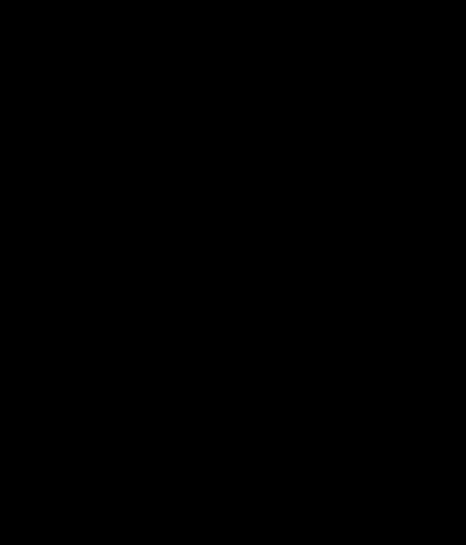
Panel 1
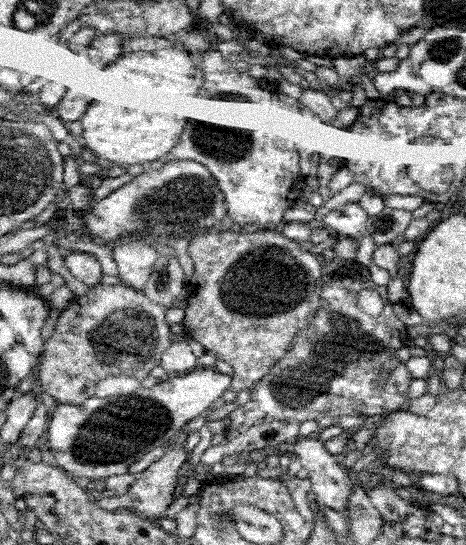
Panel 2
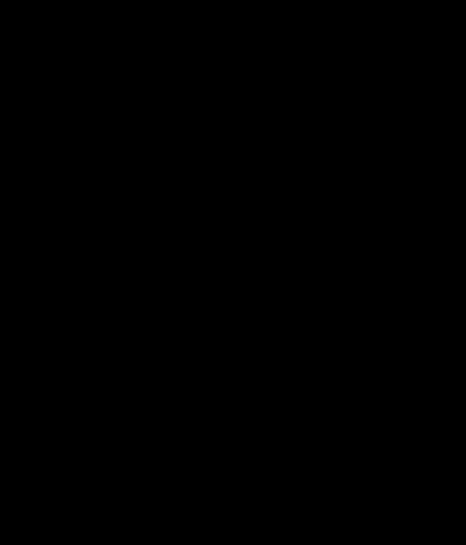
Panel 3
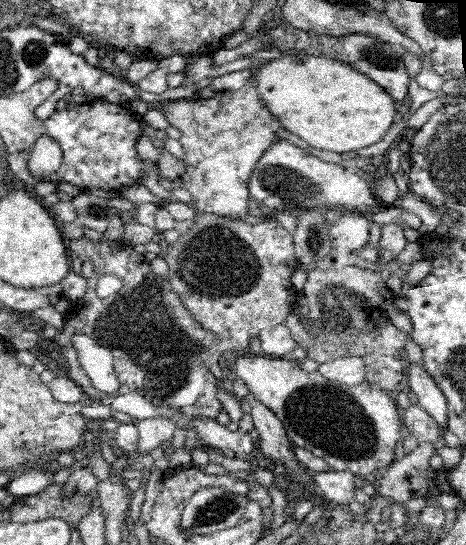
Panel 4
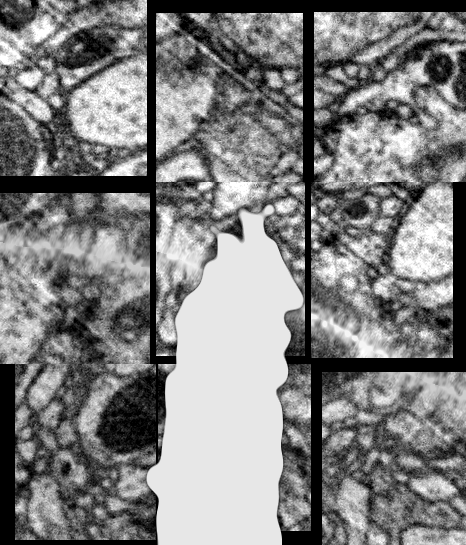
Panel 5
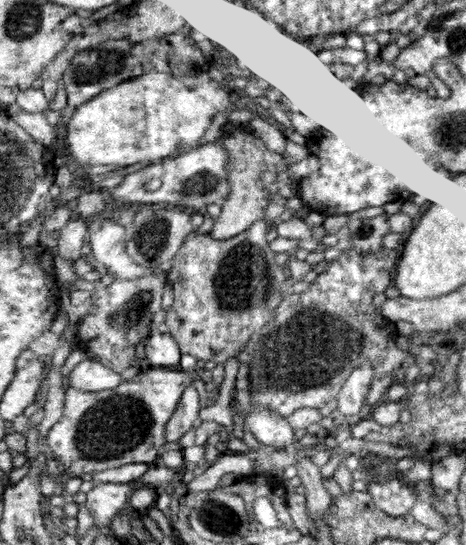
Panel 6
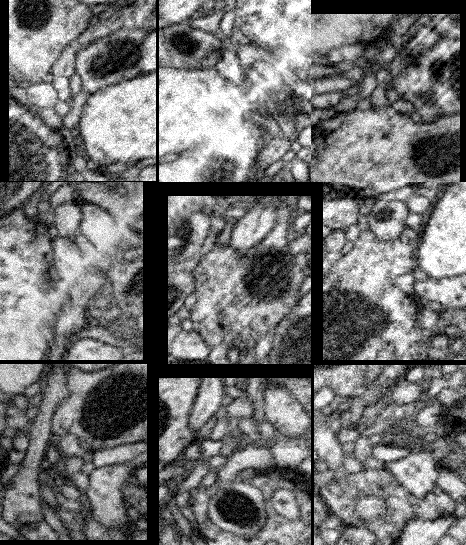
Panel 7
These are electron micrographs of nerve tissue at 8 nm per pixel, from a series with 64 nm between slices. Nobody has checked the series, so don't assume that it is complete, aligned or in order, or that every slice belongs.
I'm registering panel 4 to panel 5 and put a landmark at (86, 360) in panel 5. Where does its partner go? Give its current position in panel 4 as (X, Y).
(367, 351)

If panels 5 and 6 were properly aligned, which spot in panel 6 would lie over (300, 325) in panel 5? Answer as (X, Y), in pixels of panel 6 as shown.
(286, 352)

